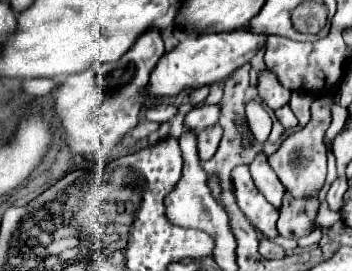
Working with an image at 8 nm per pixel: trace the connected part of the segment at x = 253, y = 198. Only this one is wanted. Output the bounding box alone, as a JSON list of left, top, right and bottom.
[231,165,279,239]

